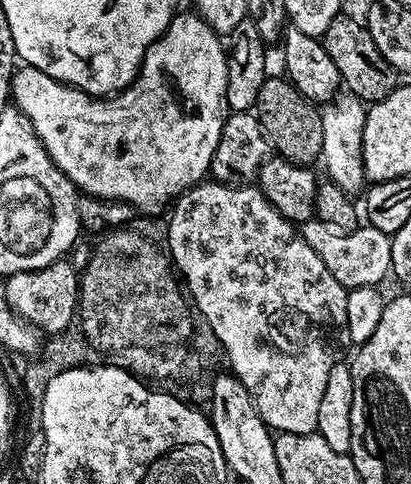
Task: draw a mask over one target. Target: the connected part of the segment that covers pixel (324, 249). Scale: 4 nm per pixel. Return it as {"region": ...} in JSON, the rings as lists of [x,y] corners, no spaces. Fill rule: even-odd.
{"region":[[[313,218],[301,223],[298,229],[308,246],[320,255],[332,276],[348,290],[375,287],[391,273],[391,235],[372,226],[364,224],[353,231],[341,232],[333,229],[330,222]]]}

